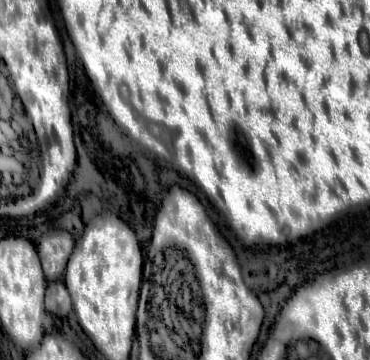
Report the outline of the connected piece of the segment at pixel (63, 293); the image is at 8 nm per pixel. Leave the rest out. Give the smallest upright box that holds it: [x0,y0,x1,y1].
[45,281,71,319]

